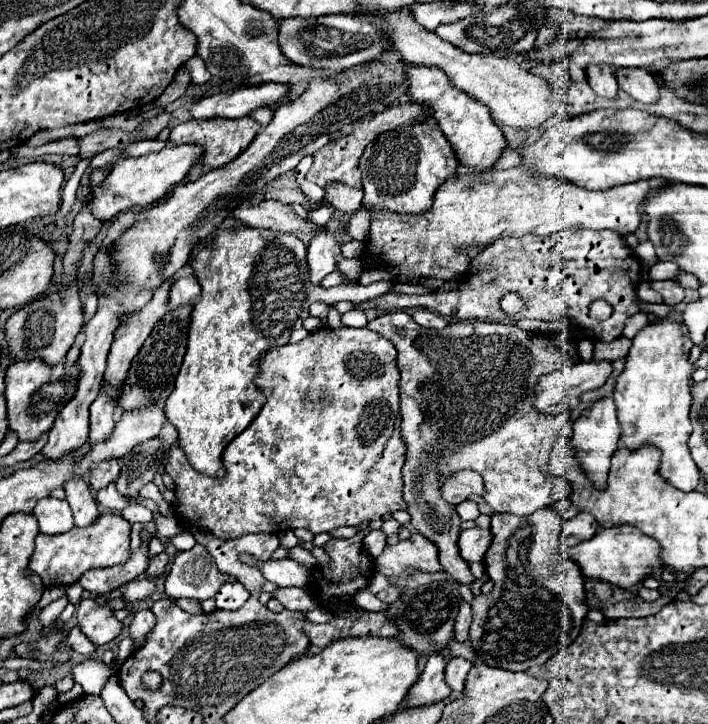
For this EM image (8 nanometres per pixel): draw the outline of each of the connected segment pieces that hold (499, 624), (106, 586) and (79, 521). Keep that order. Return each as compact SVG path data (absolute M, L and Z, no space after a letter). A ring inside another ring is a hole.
M552 507L538 509L528 517L507 513L495 513L491 517L492 545L484 555L484 569L494 581L494 589L488 595L474 597L470 603L470 643L482 663L508 671L530 671L544 665L578 637L588 613L588 607L584 605L584 577L580 567L566 559L560 529L562 519Z
M144 543L134 555L130 555L130 559L126 563L116 565L116 567L86 571L78 583L94 595L106 595L106 593L112 593L114 589L142 577L142 573L146 571L146 565L148 565L148 547Z
M80 477L70 479L66 483L64 491L66 491L66 501L70 503L70 509L74 513L74 525L76 527L92 525L98 519L100 511L96 507L96 501L94 501L88 485L84 483L84 479L80 479Z

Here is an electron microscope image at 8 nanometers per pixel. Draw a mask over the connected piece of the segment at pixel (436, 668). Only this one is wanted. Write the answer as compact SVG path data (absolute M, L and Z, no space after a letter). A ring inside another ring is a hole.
M442 653L428 657L418 681L412 685L408 693L408 707L430 705L450 697L452 689L444 681L444 669L446 669L446 659Z

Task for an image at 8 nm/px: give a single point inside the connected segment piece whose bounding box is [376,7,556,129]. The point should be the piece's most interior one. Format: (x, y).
(515, 97)

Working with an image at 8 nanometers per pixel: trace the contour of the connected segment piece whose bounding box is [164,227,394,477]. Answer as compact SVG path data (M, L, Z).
M252 227L218 229L216 237L210 243L206 243L204 249L190 257L190 267L202 287L202 297L194 303L190 313L186 355L182 361L182 369L176 377L176 387L166 399L164 415L178 429L178 445L184 445L184 453L190 465L200 473L224 477L220 461L224 447L252 423L252 419L266 403L266 393L254 383L260 371L262 355L266 355L272 347L288 343L290 333L294 329L302 329L304 319L310 315L308 307L314 301L324 301L330 305L342 299L362 303L384 295L394 285L394 281L378 281L366 287L342 285L338 287L338 297L334 297L332 289L322 289L308 281L306 245L294 233Z

